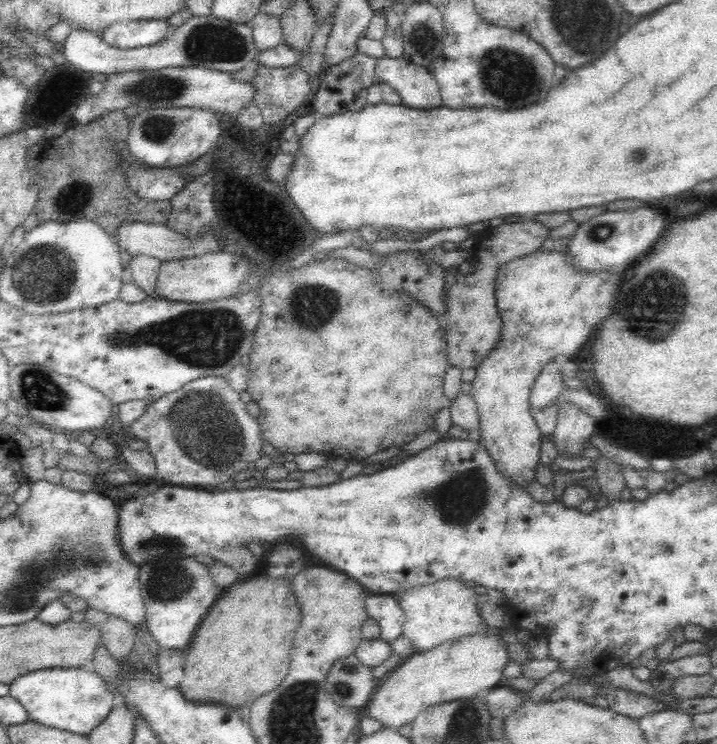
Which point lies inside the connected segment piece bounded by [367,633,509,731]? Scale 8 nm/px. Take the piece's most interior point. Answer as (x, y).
(467, 667)

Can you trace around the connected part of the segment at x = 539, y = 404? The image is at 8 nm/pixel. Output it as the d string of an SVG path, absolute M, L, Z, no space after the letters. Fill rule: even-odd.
M548 362L542 367L534 382L529 397L530 408L538 410L553 405L558 402L565 388L560 366L556 362Z

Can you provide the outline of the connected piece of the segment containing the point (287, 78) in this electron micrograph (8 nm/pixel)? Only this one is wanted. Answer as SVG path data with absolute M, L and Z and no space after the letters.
M253 64L257 67L258 75L253 81L255 97L253 102L260 109L263 124L274 125L292 114L312 98L312 87L308 81L308 73L300 66L292 65L284 68L268 67Z

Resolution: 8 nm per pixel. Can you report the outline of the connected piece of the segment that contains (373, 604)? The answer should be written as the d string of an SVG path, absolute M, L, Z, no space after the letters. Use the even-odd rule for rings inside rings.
M371 594L364 606L367 615L379 624L382 640L391 643L402 635L405 614L396 597Z

